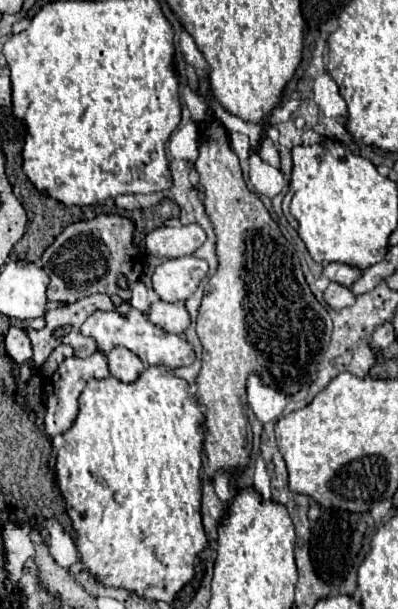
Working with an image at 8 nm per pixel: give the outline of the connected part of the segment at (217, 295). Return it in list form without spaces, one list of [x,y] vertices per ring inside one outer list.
[[[208,112],[210,120],[204,126],[200,138],[198,158],[194,168],[200,176],[204,188],[204,210],[210,218],[216,234],[216,254],[218,270],[210,278],[202,304],[196,318],[196,334],[202,342],[202,368],[196,378],[196,400],[206,408],[204,412],[204,446],[202,462],[206,476],[214,476],[218,468],[246,468],[252,452],[252,430],[246,416],[246,378],[256,372],[264,378],[264,384],[276,384],[288,394],[306,392],[308,376],[318,368],[320,354],[330,344],[332,318],[328,310],[310,292],[300,262],[294,254],[292,244],[282,236],[278,224],[270,218],[266,206],[260,198],[246,188],[242,180],[242,170],[238,166],[238,156],[230,148],[230,138],[224,124]]]

